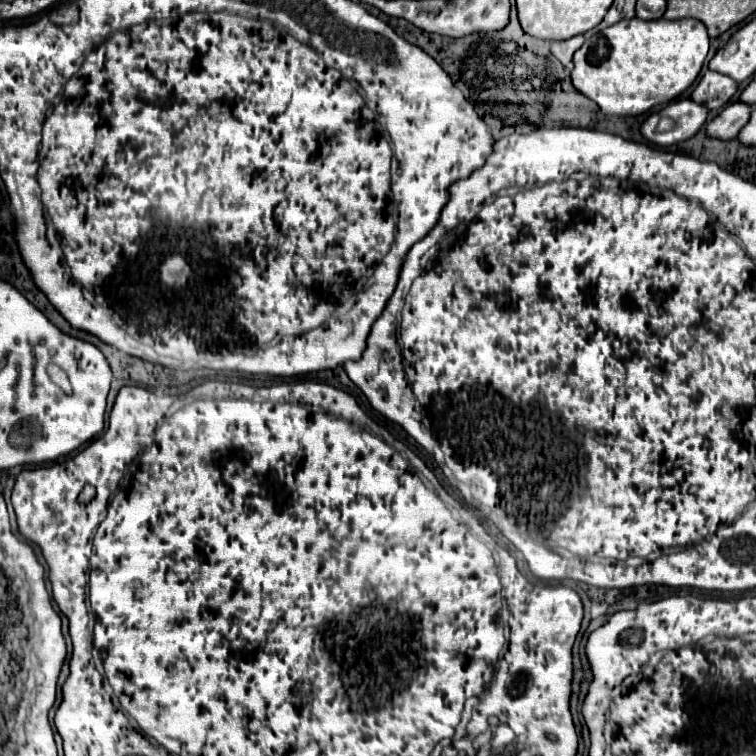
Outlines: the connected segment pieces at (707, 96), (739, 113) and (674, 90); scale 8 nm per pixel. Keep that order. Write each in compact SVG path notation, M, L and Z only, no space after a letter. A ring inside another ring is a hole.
M707 70L701 78L701 82L697 84L697 88L693 90L691 98L695 102L705 104L709 110L719 110L723 108L729 98L737 92L737 82L733 82L733 78L725 76L725 74L717 74L713 70Z
M733 102L729 104L715 120L711 120L707 124L707 134L713 138L735 138L739 134L739 130L749 122L751 118L751 110L753 106L747 102Z
M665 18L659 20L621 20L593 36L589 36L583 46L573 56L573 86L601 108L603 114L609 116L639 116L649 112L655 106L665 106L671 100L679 98L699 76L703 62L709 52L709 36L705 26L699 20L685 18L675 20L673 24Z

